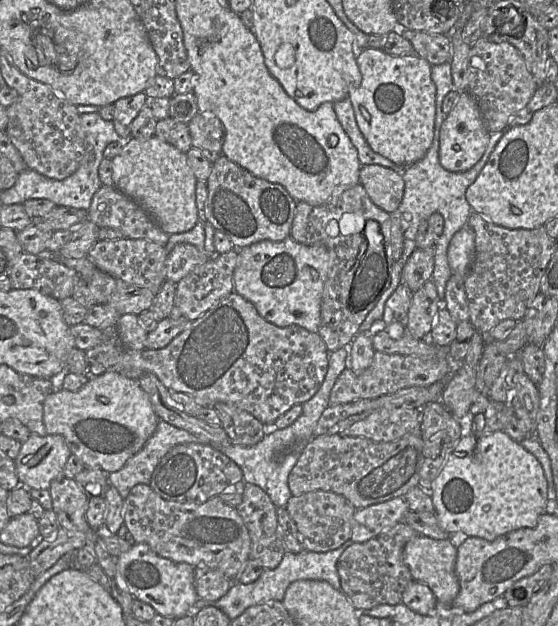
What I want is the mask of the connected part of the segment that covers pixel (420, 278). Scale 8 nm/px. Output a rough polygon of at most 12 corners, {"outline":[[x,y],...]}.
{"outline":[[416,248],[401,283],[413,293],[431,281],[435,248]]}

